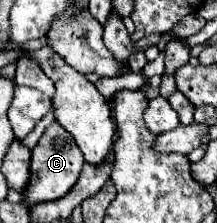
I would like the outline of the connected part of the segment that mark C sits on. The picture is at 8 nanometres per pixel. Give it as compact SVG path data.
M53 122L43 132L37 146L31 150L31 180L29 180L29 188L23 196L25 204L31 206L35 202L55 200L55 198L61 198L63 194L67 194L73 188L73 184L77 182L83 164L85 164L83 154L79 150L79 146L75 144L75 140L71 138L71 134L67 134L67 130L59 122Z

